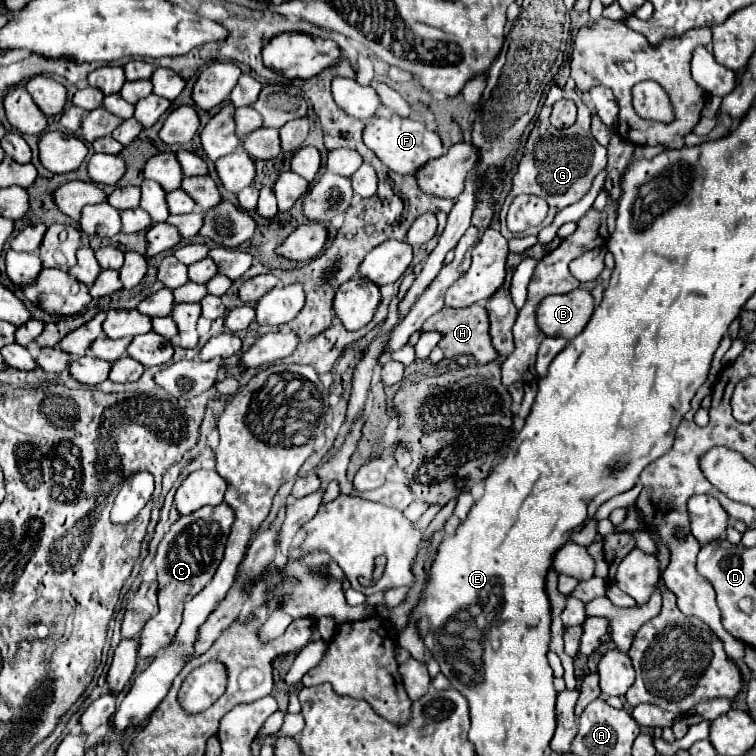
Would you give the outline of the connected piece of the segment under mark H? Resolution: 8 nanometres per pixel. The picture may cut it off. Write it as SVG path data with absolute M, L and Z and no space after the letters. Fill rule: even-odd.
M473 304L469 308L463 310L453 310L453 308L443 308L441 312L433 314L429 320L425 320L425 324L421 326L421 334L425 332L439 332L441 340L439 340L439 348L443 350L445 358L453 358L453 356L461 356L461 354L469 354L477 364L487 364L491 360L497 358L495 348L491 346L491 336L489 336L489 318L487 318L487 310L483 304Z

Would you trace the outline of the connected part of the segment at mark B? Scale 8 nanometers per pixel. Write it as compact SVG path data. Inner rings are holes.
M577 288L567 294L551 294L537 306L537 326L545 336L575 338L593 314L593 298Z

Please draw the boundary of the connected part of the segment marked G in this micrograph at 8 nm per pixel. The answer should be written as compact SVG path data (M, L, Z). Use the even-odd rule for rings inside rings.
M553 86L549 90L549 96L545 100L545 106L539 114L539 122L537 126L531 130L529 138L527 138L527 144L525 144L525 152L523 152L523 158L519 162L519 168L517 168L517 174L513 176L513 188L501 208L501 232L503 236L509 240L513 238L513 232L507 230L507 224L505 224L505 214L507 214L507 208L509 204L513 202L515 196L519 194L535 194L533 190L539 190L537 196L545 198L547 204L549 204L549 214L547 218L535 228L535 234L549 226L555 218L555 214L559 210L563 210L565 206L581 200L587 190L591 188L593 184L593 178L605 168L607 164L607 148L601 146L593 136L591 136L591 130L589 130L589 124L591 124L591 112L589 112L589 106L581 100L581 96L575 92L575 90L561 90L559 86ZM563 98L571 98L575 100L579 112L577 112L577 122L565 130L557 130L555 126L549 124L549 114L551 114L551 108L555 102L563 100Z

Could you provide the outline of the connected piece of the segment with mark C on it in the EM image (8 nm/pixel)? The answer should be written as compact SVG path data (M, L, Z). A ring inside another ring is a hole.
M221 502L219 506L203 506L197 512L181 516L171 524L169 532L157 546L157 556L153 560L157 568L157 598L159 614L153 616L139 634L139 658L151 658L173 640L179 624L183 606L195 594L199 594L207 582L213 578L225 550L225 542L231 530L235 514L231 506Z

